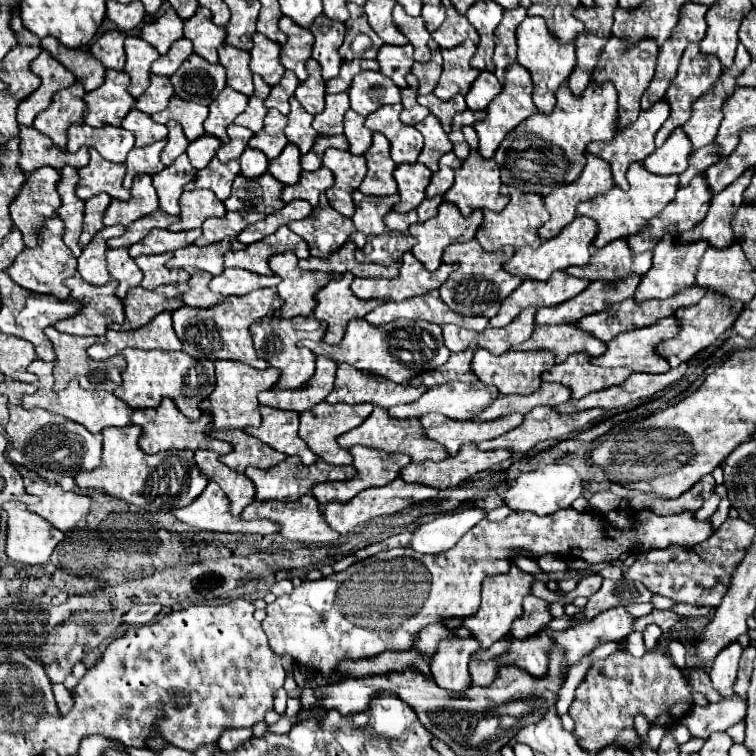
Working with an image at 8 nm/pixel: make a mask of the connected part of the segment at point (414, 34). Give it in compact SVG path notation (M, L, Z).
M396 5L392 9L392 21L408 37L410 45L414 47L414 59L418 63L428 63L430 61L430 49L428 49L430 33L426 31L424 19L422 17L410 17L404 13L404 9L400 5Z

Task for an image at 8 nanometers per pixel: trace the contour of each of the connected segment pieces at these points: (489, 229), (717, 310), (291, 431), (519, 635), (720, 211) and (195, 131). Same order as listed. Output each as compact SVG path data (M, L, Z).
M514 189L508 205L500 213L484 209L484 221L482 221L482 227L476 233L476 241L486 251L496 251L504 245L514 245L516 249L524 247L524 245L538 247L542 243L540 237L538 237L538 229L548 221L548 217L550 215L544 207L544 197L540 193L524 193L520 189Z
M706 293L700 303L690 305L688 309L678 309L676 311L678 321L682 323L682 331L680 331L678 337L662 341L658 345L658 353L662 357L666 357L672 367L676 367L684 361L690 361L696 353L708 349L726 329L730 329L734 325L734 317L736 317L736 311L740 307L742 307L740 301L716 301L716 297L712 297L712 293Z
M260 407L260 413L262 425L256 429L248 429L248 433L252 433L254 437L258 437L276 451L282 451L286 455L298 455L306 465L318 461L318 457L312 451L308 451L308 445L298 435L300 413L280 411L274 407Z
M534 595L524 597L524 613L512 623L510 635L514 639L524 639L536 635L542 627L546 627L552 621L550 603L544 599L538 599Z
M748 169L748 173L744 173L744 177L740 177L740 181L734 181L724 191L716 193L712 197L710 209L708 209L708 215L704 217L704 221L700 221L700 225L696 225L696 229L682 233L682 237L706 239L714 247L726 247L734 239L730 223L732 223L738 207L742 205L742 193L750 185L752 173L754 173L754 169Z
M172 97L170 105L164 109L164 111L158 111L152 115L152 119L156 123L168 123L170 119L178 121L186 133L186 139L188 141L194 141L198 139L200 135L204 135L204 119L208 117L208 107L206 105L198 105L198 103L192 103L192 101L184 101L180 97Z

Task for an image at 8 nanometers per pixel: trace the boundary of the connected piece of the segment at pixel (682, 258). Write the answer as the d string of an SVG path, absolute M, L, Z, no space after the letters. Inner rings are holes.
M666 232L655 246L652 267L642 277L642 281L640 281L638 289L636 289L636 295L634 295L636 301L642 301L642 299L666 299L666 297L676 295L680 289L695 283L699 260L702 257L702 249L706 247L706 243L704 241L696 241L696 243L690 243L690 245L682 245L682 247L678 247L676 243L678 243L678 237L675 237L675 234Z

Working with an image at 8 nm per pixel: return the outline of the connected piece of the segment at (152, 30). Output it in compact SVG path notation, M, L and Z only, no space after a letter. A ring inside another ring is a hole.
M168 9L152 23L146 23L140 29L138 37L148 41L152 47L158 49L160 55L164 55L172 47L172 43L182 37L182 27L184 27L184 21L176 15L174 9Z

